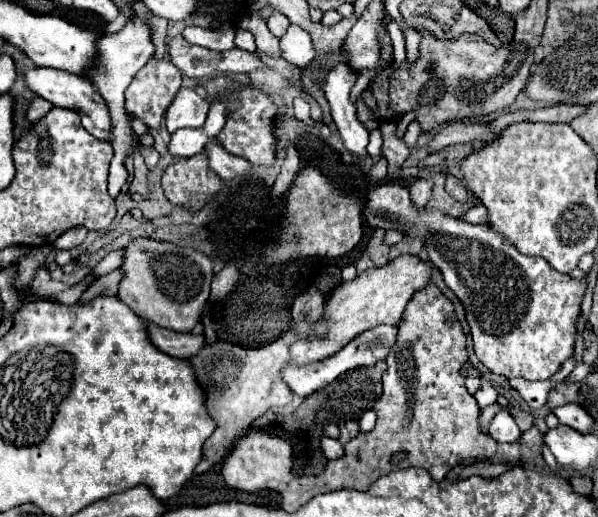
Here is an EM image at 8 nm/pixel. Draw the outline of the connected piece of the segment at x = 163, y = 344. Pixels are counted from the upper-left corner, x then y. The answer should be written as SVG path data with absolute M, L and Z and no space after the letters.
M150 322L146 324L148 324L148 334L150 334L152 344L172 358L192 358L192 354L196 354L200 346L204 346L206 342L204 336L180 334L180 332L172 332L172 330L154 326Z

